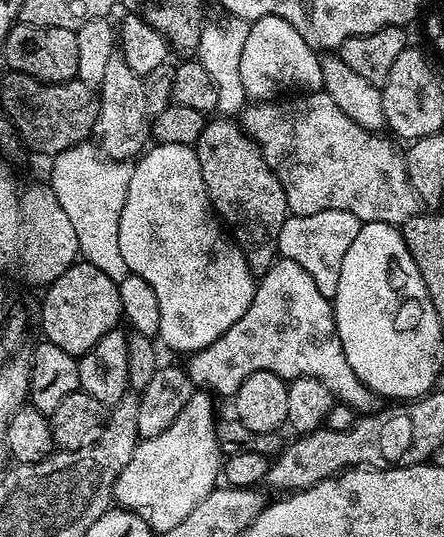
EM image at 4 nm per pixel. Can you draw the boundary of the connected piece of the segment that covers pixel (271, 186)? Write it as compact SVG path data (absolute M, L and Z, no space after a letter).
M231 118L209 120L195 149L215 212L229 227L232 239L245 255L251 272L258 275L265 273L277 260L280 231L289 214L287 196L279 177L271 171L258 142L247 136L245 130Z

